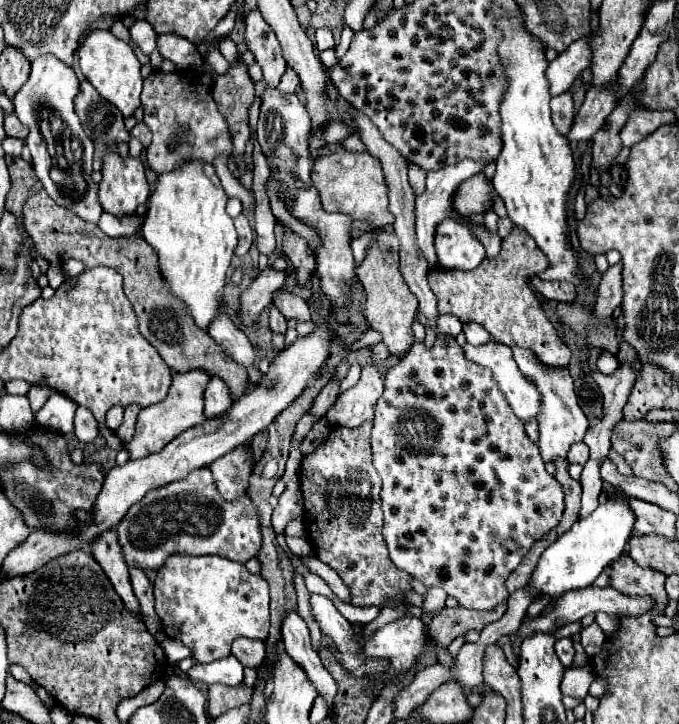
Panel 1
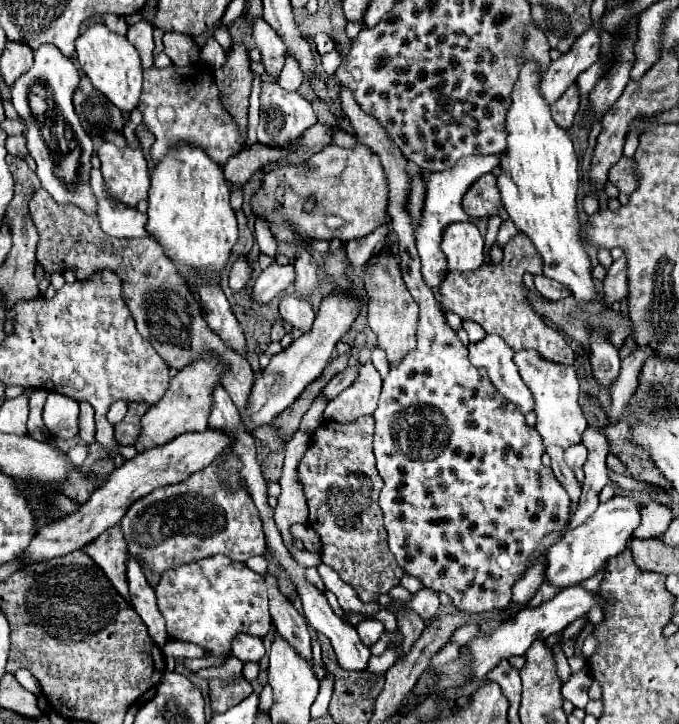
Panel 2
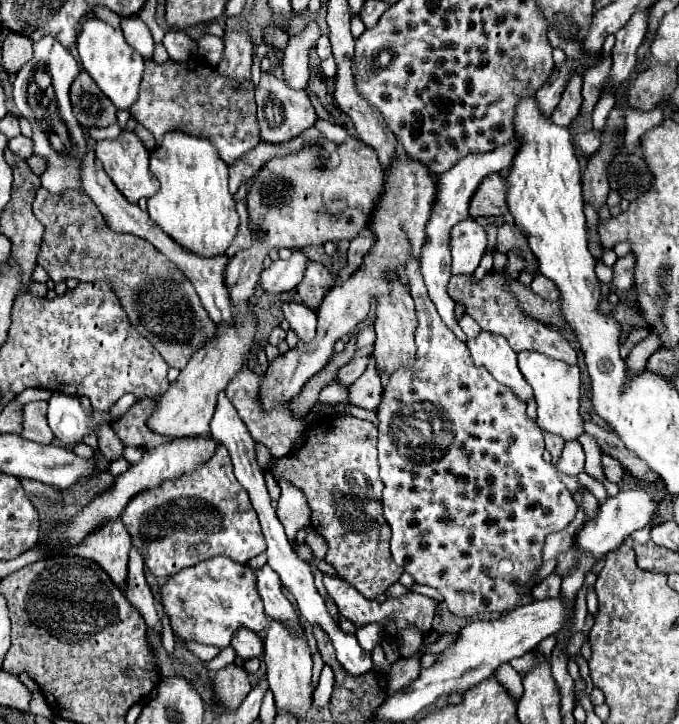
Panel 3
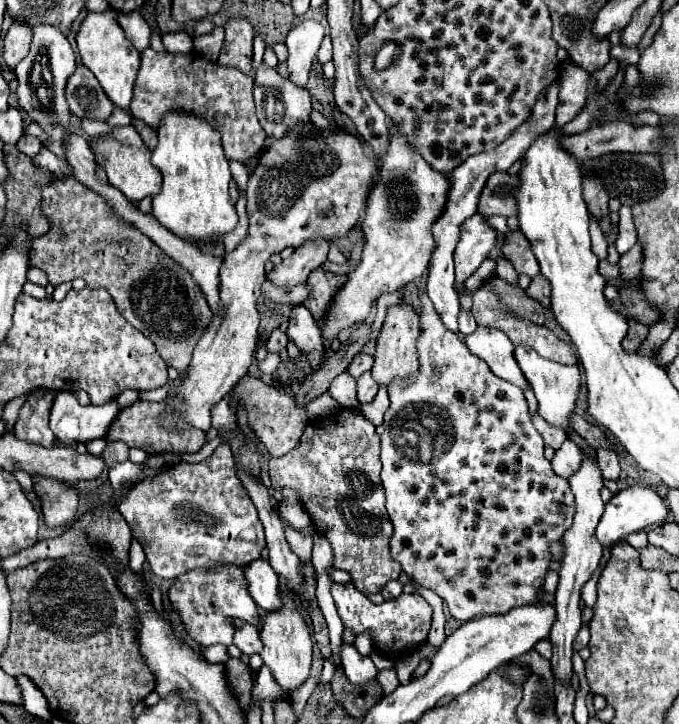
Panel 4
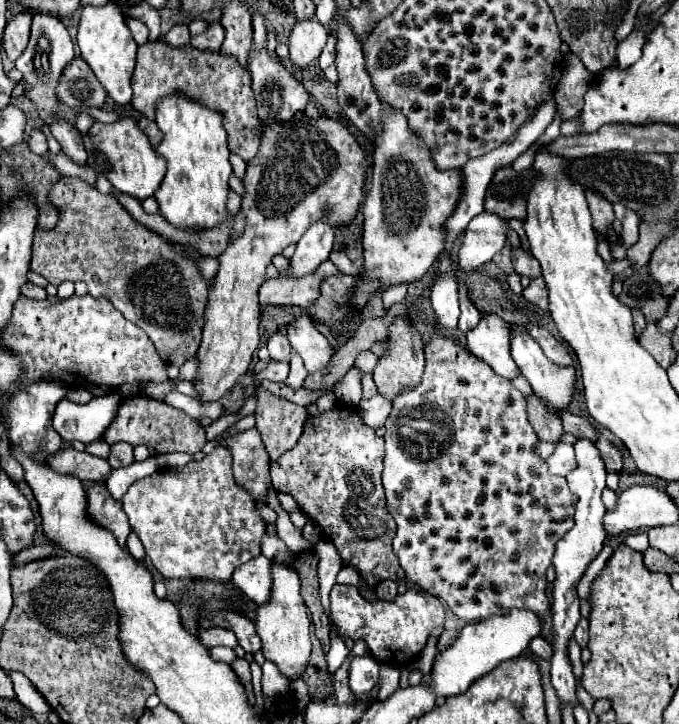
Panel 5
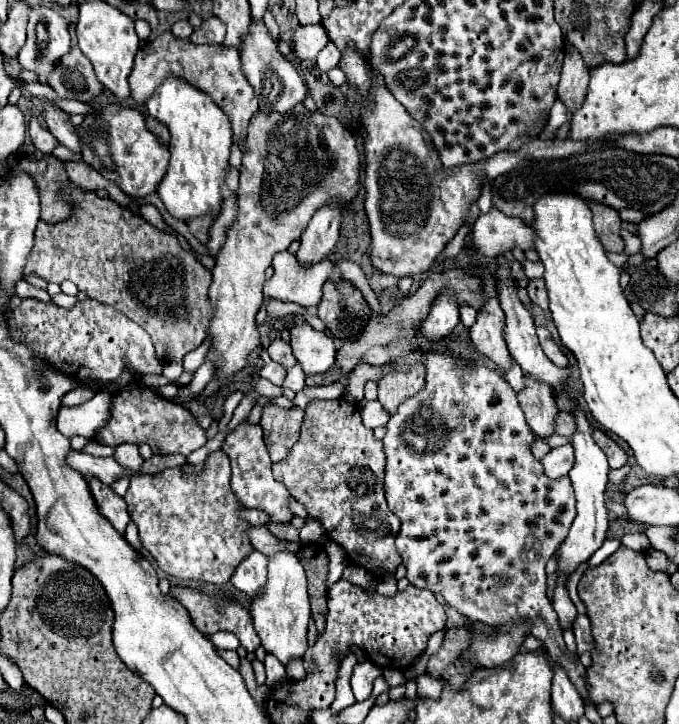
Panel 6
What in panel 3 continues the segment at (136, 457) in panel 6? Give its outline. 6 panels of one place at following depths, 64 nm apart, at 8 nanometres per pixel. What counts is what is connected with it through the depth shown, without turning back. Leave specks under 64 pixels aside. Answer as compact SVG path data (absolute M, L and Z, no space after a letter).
M104 426L98 432L98 442L100 442L100 452L108 462L114 462L118 458L122 458L124 452L124 444L118 440L118 436L114 436L114 432L110 430L110 426Z

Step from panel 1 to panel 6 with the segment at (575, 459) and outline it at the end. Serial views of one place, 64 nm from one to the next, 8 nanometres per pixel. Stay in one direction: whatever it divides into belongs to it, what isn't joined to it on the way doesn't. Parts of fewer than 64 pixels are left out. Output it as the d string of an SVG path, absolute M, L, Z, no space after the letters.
M572 444L560 446L560 448L552 448L546 456L540 458L546 476L550 478L564 478L568 476L570 468L574 466L574 448Z

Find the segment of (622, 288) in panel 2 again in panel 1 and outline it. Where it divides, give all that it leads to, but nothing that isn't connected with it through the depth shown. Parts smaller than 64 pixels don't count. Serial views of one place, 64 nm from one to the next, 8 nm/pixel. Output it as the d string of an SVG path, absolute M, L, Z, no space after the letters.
M614 264L602 274L594 314L600 318L612 316L614 308L620 306L620 302L622 302L622 264Z

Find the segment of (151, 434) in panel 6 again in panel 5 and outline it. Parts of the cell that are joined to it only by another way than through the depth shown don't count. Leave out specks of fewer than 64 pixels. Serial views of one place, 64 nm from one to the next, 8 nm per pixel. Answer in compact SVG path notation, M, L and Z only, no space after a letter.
M142 394L124 398L124 402L120 402L118 414L112 420L112 424L106 428L102 440L108 442L110 446L118 444L118 442L128 442L132 446L144 444L144 446L148 446L150 454L156 454L156 456L170 454L170 452L194 454L194 452L200 452L208 442L206 432L198 420L190 418L186 412L182 412L166 402L160 402L160 400L142 396Z

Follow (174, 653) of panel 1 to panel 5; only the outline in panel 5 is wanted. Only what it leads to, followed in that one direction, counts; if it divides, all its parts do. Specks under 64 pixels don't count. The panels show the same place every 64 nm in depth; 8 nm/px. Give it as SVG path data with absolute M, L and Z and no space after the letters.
M224 646L210 648L210 656L212 656L214 660L222 660L222 662L228 662L228 664L232 664L232 662L236 660L236 654L234 654L234 650L230 650L230 648L224 648Z

